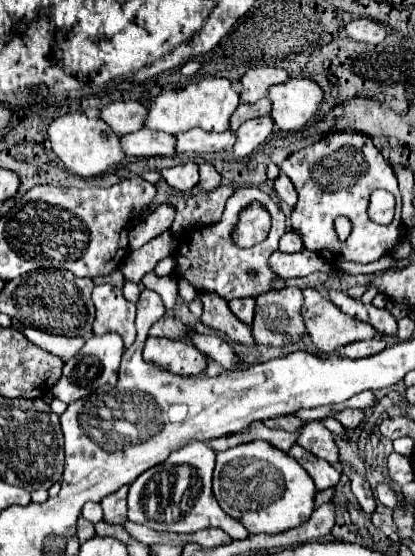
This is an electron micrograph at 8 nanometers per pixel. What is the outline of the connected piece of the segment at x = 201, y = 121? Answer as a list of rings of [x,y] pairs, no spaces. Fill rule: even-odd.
[[[206,78],[202,82],[188,84],[186,88],[160,94],[152,102],[146,126],[152,128],[152,130],[168,132],[168,134],[188,132],[192,128],[226,132],[228,124],[230,124],[230,116],[234,114],[234,110],[238,106],[240,106],[240,96],[238,96],[238,92],[234,90],[234,86],[228,78]]]

